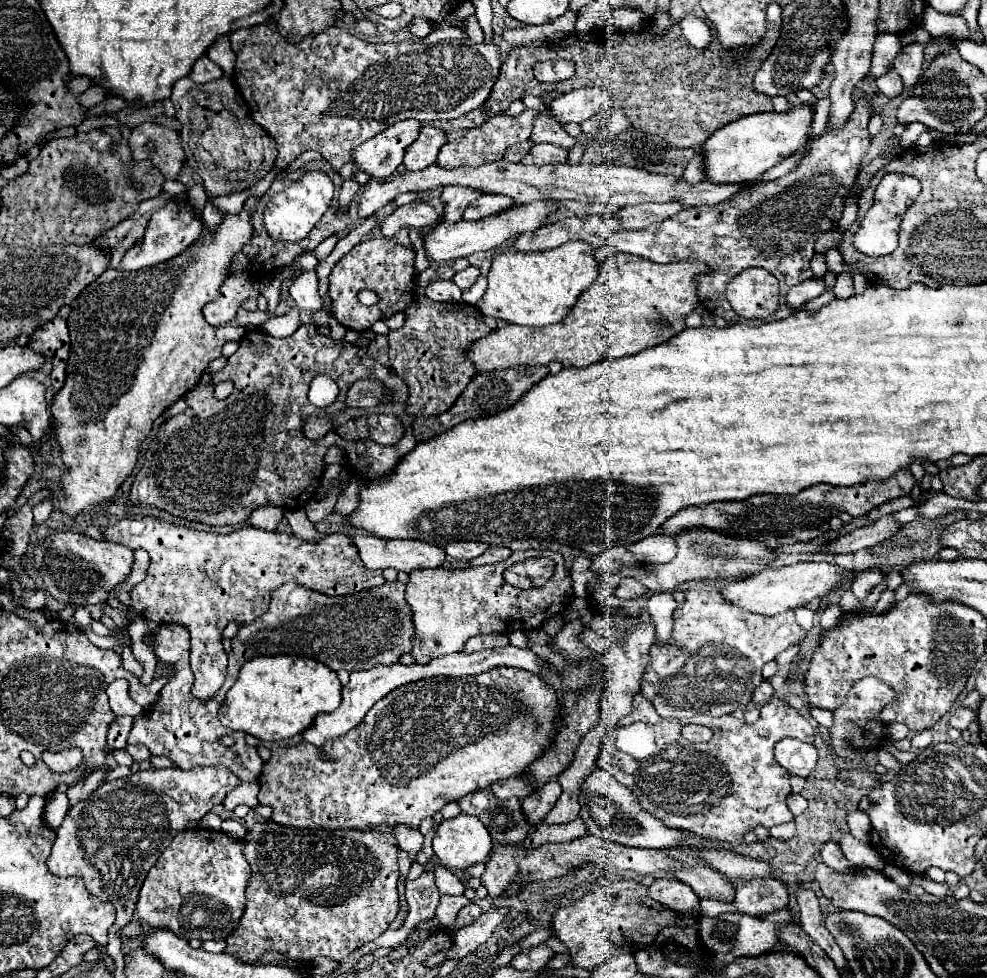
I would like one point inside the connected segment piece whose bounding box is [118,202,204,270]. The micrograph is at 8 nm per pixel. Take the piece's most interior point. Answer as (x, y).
(171, 230)

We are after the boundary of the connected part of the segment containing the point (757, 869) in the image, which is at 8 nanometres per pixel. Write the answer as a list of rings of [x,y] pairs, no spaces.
[[[702,850],[702,858],[712,864],[718,872],[722,872],[728,880],[732,878],[766,878],[772,876],[772,870],[766,862],[758,862],[728,850]]]

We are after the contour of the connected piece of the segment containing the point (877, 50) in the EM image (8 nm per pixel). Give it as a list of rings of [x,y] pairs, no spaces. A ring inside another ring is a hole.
[[[878,36],[874,42],[874,56],[872,56],[872,68],[870,78],[878,80],[878,76],[886,74],[886,70],[892,66],[894,58],[902,50],[898,36]]]

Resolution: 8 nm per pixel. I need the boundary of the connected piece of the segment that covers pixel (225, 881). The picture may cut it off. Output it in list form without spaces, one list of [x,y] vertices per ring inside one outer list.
[[[188,828],[176,834],[148,872],[140,888],[136,912],[148,926],[170,928],[186,940],[224,940],[244,912],[248,878],[250,866],[242,854],[242,840],[234,840],[224,832]]]

